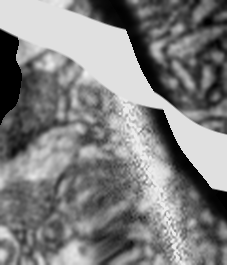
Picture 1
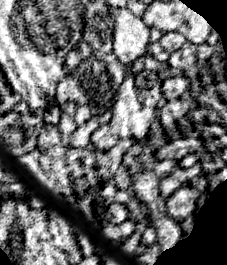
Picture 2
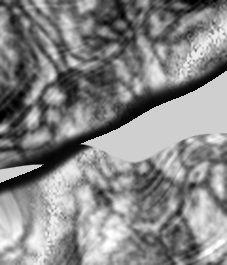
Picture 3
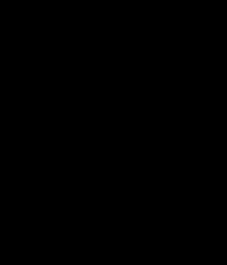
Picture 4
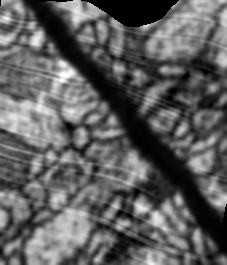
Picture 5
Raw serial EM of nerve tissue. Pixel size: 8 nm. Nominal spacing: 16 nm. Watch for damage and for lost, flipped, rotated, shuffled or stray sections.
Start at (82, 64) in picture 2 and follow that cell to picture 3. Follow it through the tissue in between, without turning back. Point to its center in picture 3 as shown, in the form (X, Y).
(147, 208)

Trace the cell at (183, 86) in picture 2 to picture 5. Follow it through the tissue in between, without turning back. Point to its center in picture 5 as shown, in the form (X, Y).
(120, 71)

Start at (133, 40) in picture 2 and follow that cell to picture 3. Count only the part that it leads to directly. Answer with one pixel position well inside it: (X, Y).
(213, 235)

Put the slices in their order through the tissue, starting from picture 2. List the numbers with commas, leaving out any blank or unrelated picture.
2, 1, 3, 5

